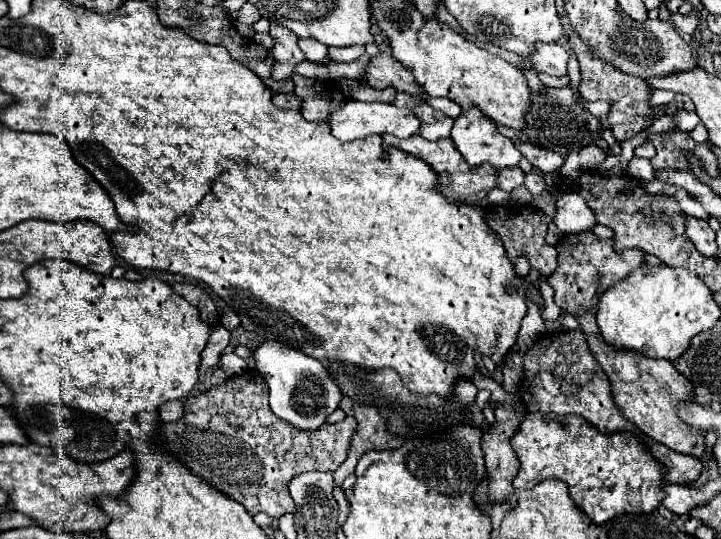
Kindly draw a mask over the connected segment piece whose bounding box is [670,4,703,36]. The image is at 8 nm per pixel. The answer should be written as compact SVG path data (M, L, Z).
M699 4L697 12L691 12L691 14L687 15L682 15L678 12L670 14L671 20L675 22L675 28L679 30L679 34L693 35L695 28L697 28L697 22L699 22L699 16L701 16L701 10L703 10L703 6Z

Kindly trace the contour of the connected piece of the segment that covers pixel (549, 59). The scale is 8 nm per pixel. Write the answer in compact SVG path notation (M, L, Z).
M537 42L535 50L527 56L527 60L531 60L533 70L539 74L545 72L549 76L565 76L569 54L561 44Z

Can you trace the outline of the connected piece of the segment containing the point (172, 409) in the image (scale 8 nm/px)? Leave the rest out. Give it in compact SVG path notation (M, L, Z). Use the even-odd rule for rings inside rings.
M181 400L165 402L165 404L159 408L159 414L161 414L161 420L163 420L163 422L175 422L175 420L179 420L179 418L185 414L183 402L181 402Z

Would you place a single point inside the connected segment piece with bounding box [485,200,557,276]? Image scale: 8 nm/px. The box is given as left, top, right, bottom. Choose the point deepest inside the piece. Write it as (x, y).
(522, 228)

